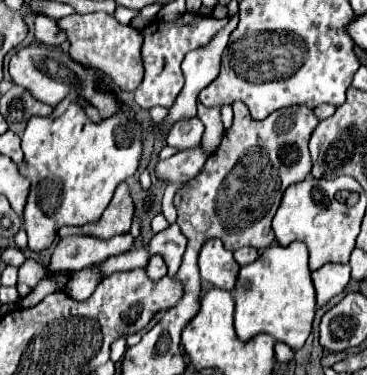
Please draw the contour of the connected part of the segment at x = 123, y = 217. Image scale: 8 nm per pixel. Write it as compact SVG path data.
M119 183L109 207L105 209L105 213L101 215L99 221L87 223L83 227L61 227L57 235L59 235L59 239L71 237L71 235L91 235L97 239L111 239L115 235L129 233L133 211L135 209L133 209L133 201L131 201L127 183Z

